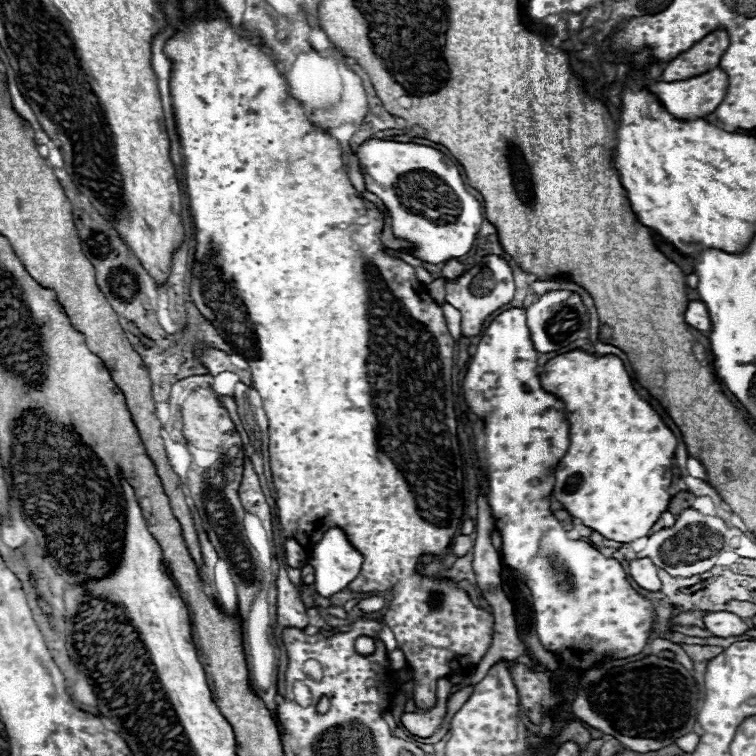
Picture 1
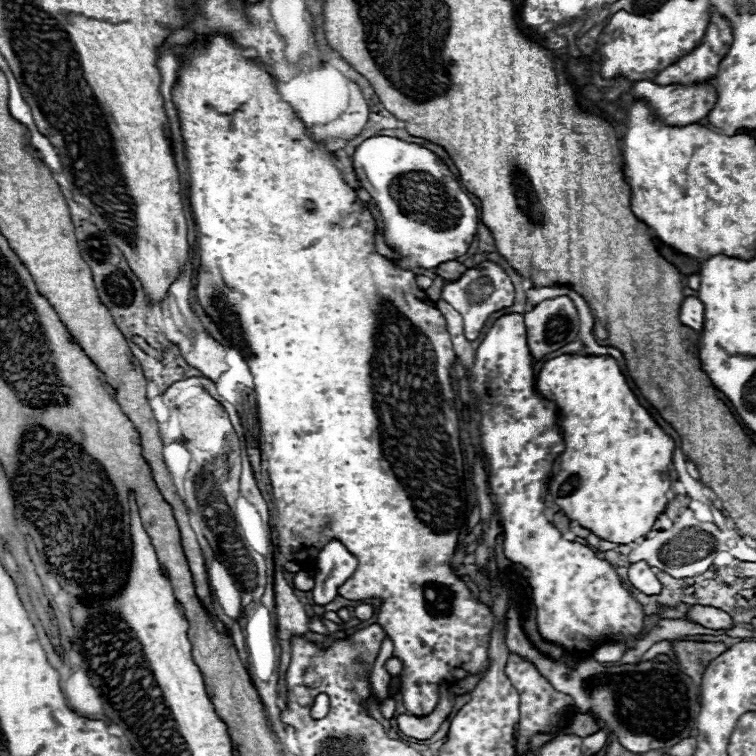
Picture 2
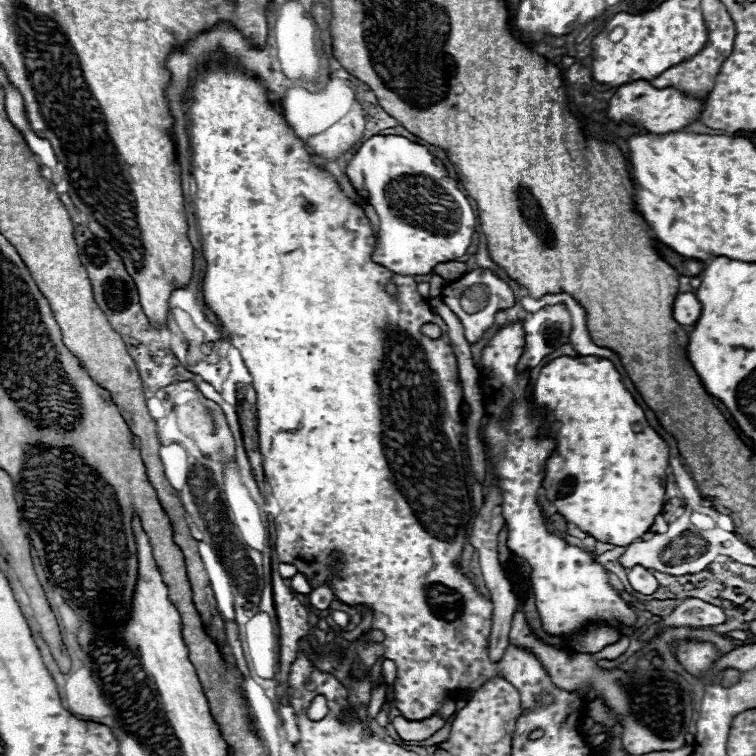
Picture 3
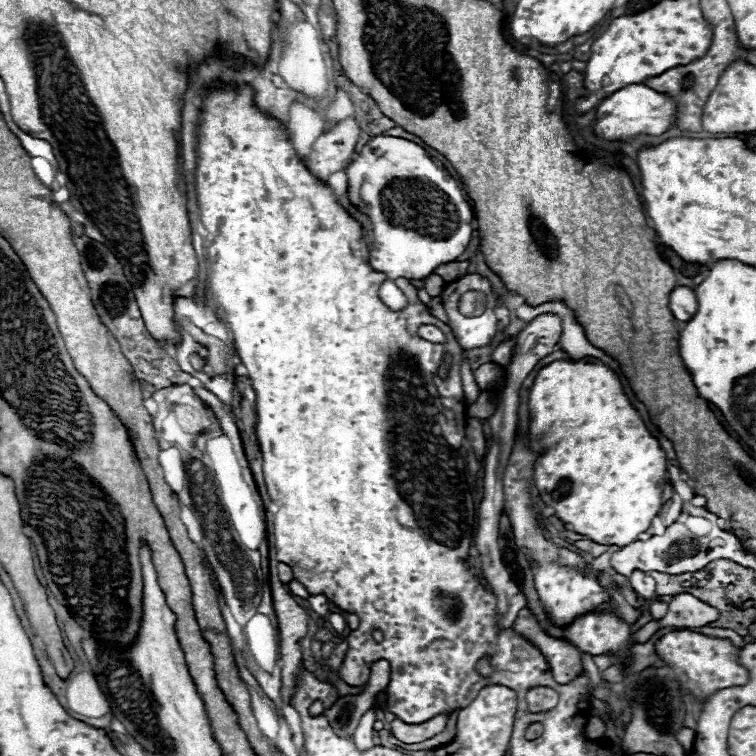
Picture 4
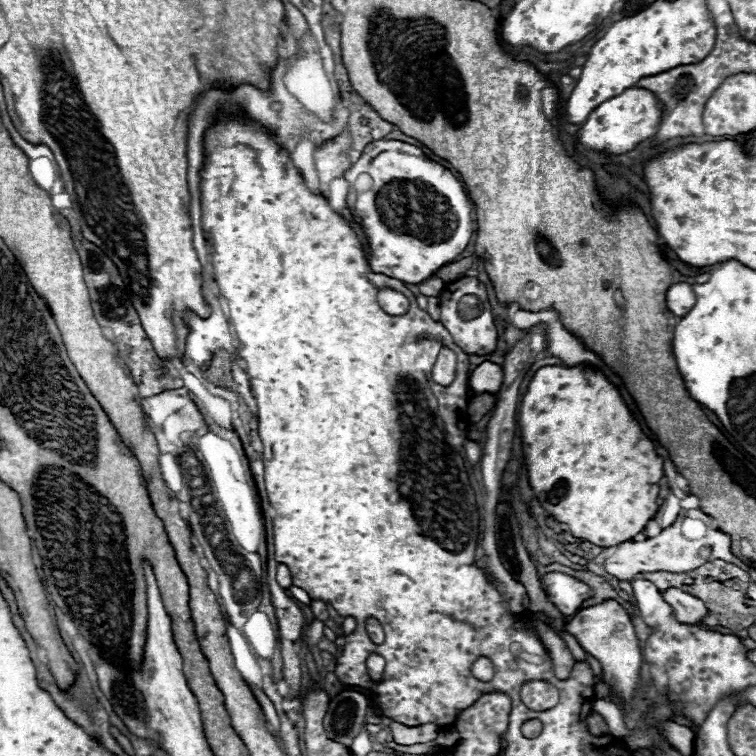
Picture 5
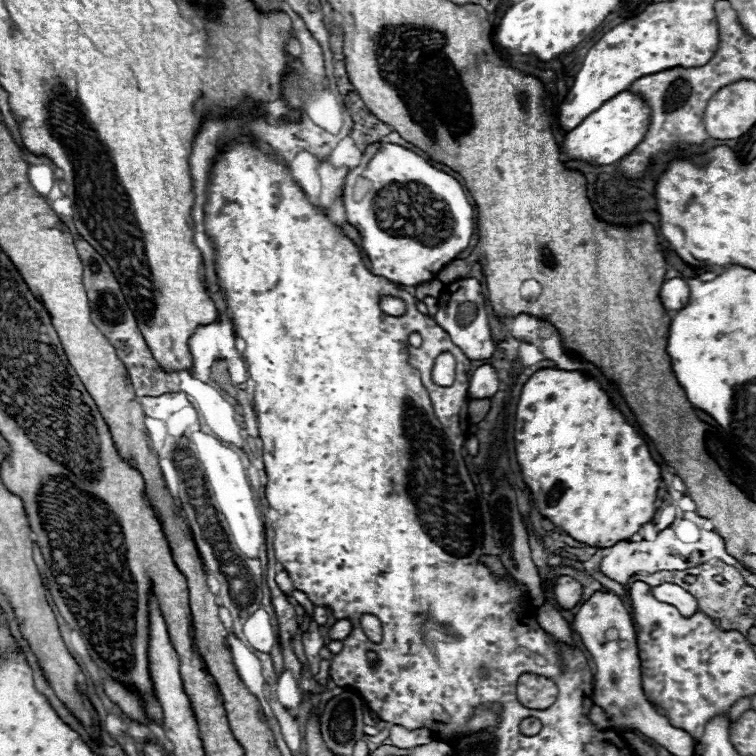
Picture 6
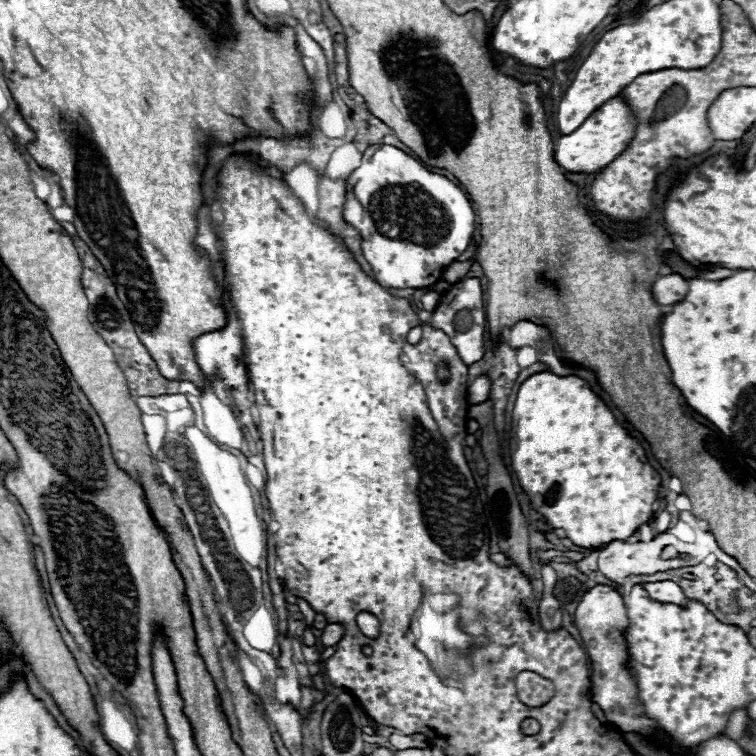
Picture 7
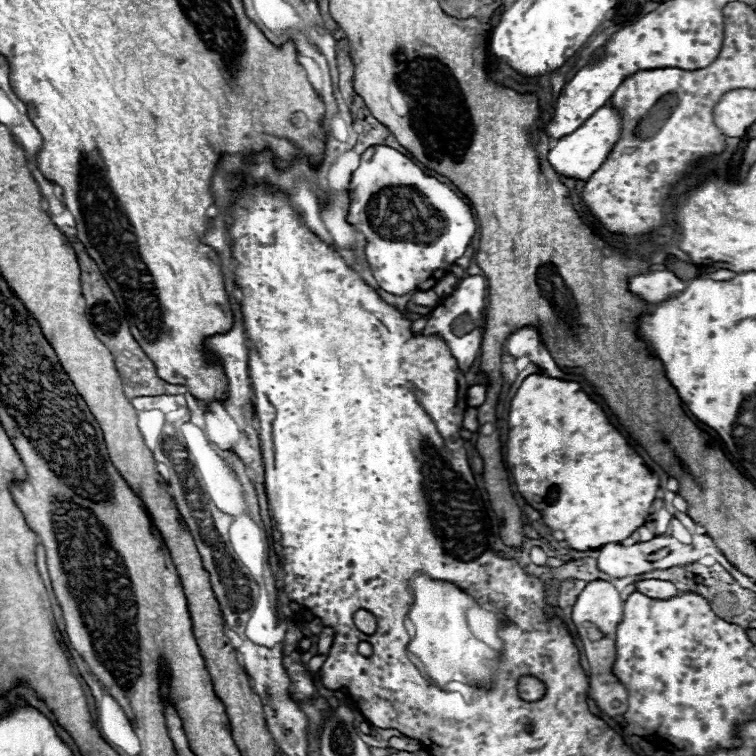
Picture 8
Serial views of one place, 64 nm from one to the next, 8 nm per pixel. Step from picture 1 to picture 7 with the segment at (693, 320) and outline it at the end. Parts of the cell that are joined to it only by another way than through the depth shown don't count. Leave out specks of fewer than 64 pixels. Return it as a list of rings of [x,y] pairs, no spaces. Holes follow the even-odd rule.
[[[678,274],[658,276],[652,284],[652,298],[664,306],[680,302],[686,296],[686,292],[688,292],[688,282]]]

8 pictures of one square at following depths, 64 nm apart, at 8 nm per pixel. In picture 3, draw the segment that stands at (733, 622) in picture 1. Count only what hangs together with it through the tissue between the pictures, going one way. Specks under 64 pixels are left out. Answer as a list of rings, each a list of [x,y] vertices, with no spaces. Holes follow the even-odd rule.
[[[684,598],[682,604],[678,604],[672,614],[662,618],[662,622],[652,624],[652,628],[646,628],[646,632],[642,632],[638,636],[638,640],[650,640],[656,634],[656,630],[664,628],[664,626],[708,628],[708,626],[722,624],[724,620],[726,620],[726,616],[724,616],[722,608],[712,606],[708,602],[702,602],[702,600],[696,600],[696,598]]]

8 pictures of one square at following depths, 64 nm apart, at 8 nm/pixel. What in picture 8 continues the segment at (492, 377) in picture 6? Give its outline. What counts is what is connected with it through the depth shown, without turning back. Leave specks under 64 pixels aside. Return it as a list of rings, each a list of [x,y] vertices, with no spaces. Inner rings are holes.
[[[474,384],[474,386],[468,388],[468,392],[466,392],[466,402],[468,402],[470,406],[474,406],[474,408],[476,408],[476,406],[482,406],[484,400],[486,400],[486,386]]]

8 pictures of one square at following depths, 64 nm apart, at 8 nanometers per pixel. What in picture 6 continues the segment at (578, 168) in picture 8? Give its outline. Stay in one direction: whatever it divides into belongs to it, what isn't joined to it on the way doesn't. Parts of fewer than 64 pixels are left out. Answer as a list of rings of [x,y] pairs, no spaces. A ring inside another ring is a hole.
[[[628,90],[620,92],[620,96],[606,100],[580,126],[576,126],[572,132],[566,134],[562,142],[562,152],[570,160],[582,160],[592,166],[612,164],[620,160],[624,154],[628,154],[644,138],[646,128],[648,128],[648,116],[650,116],[650,110],[638,96],[634,96]]]

